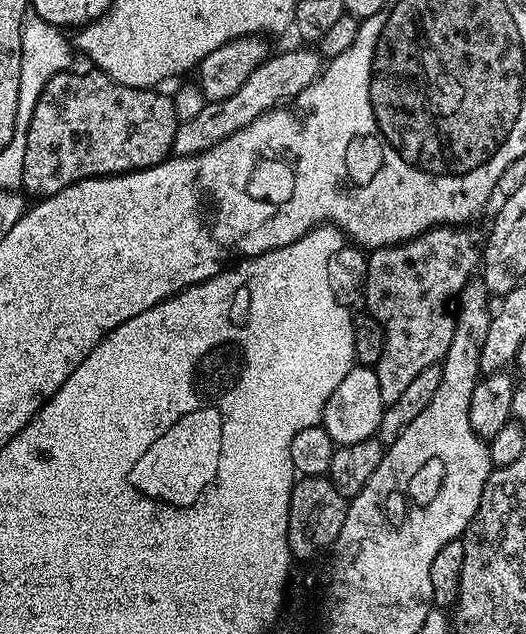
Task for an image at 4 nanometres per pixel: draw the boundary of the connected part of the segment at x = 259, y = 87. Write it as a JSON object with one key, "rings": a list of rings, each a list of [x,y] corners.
{"rings":[[[302,49],[306,50],[286,50],[283,54],[271,53],[266,62],[260,64],[260,68],[256,68],[256,72],[252,72],[252,76],[248,76],[248,80],[244,80],[244,84],[240,84],[236,92],[232,92],[232,96],[224,100],[207,102],[204,112],[200,112],[196,120],[179,122],[174,137],[173,153],[179,158],[187,158],[211,150],[222,140],[228,140],[228,136],[240,132],[240,128],[252,124],[252,120],[256,120],[261,114],[275,110],[300,92],[304,92],[304,88],[308,88],[308,84],[315,82],[318,75],[322,73],[324,59],[317,49]]]}

